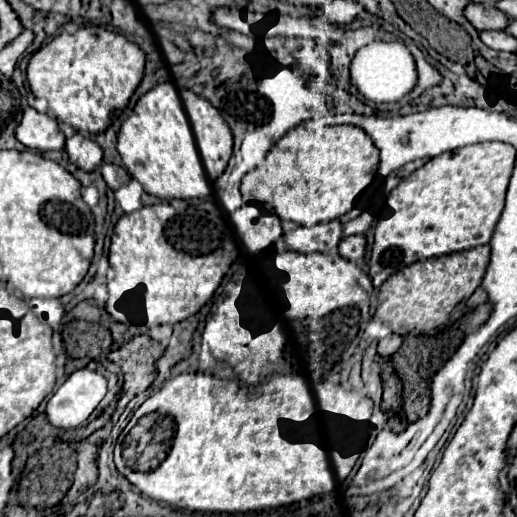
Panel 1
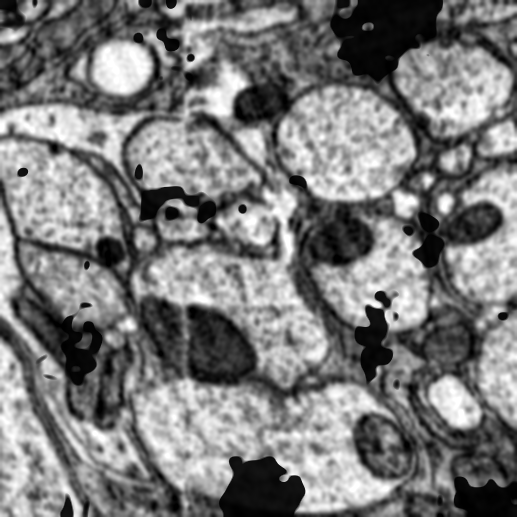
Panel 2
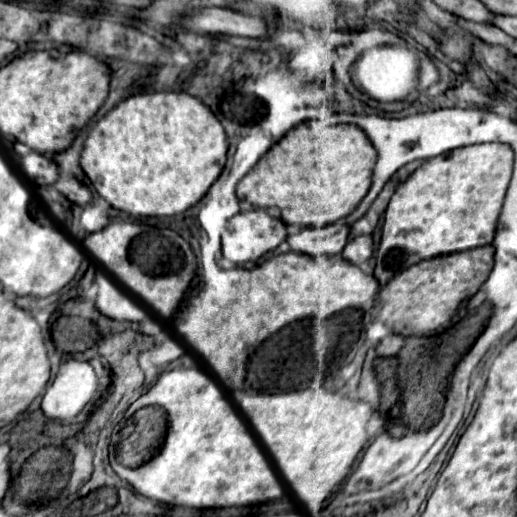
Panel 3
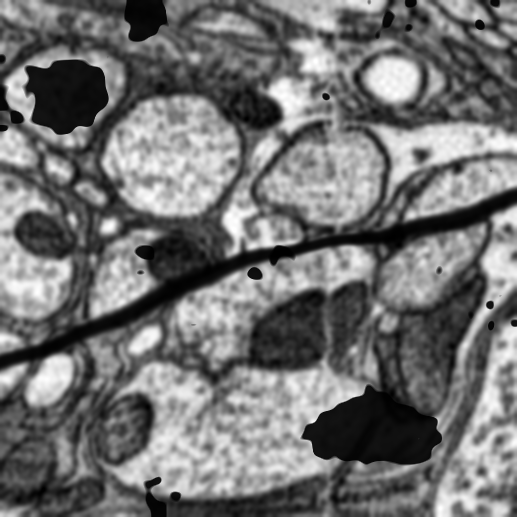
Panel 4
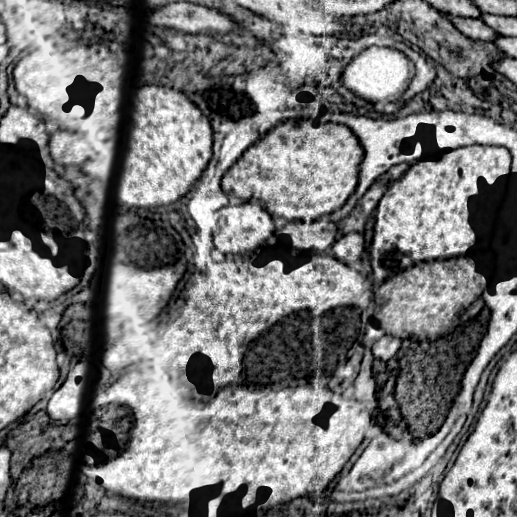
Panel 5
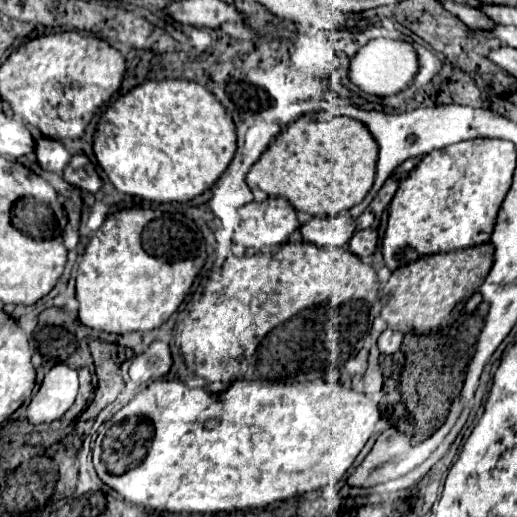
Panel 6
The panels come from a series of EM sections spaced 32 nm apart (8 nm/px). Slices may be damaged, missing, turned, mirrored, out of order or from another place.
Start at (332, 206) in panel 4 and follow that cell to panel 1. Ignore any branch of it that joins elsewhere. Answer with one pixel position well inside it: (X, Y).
(309, 176)

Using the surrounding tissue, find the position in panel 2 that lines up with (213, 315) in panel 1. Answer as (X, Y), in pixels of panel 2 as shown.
(322, 323)

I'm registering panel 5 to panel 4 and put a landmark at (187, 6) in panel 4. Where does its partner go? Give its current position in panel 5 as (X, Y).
(158, 3)

